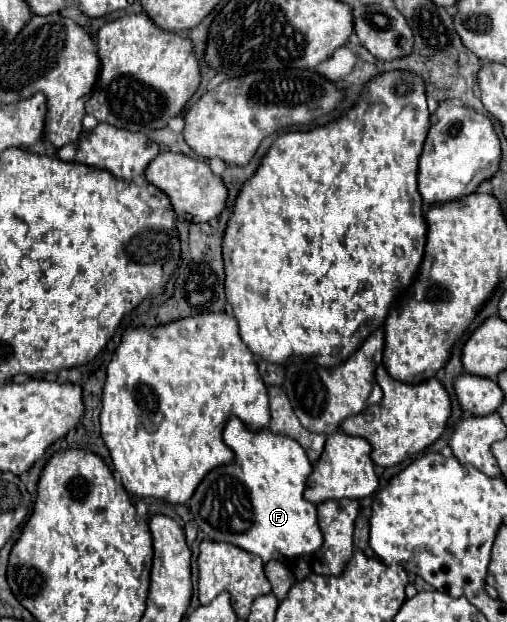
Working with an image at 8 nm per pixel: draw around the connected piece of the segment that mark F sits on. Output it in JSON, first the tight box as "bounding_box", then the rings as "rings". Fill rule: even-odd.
{"bounding_box":[189,418,323,564],"rings":[[[239,418],[227,420],[223,440],[235,452],[235,460],[227,466],[211,470],[189,502],[189,510],[199,530],[203,530],[211,540],[231,542],[247,552],[253,552],[263,562],[279,560],[287,564],[303,554],[315,554],[319,546],[323,546],[323,532],[319,528],[317,506],[303,498],[305,482],[313,470],[313,464],[307,460],[303,448],[299,448],[295,440],[287,436],[277,436],[267,428],[261,432],[251,432],[243,422],[239,422]]]}

